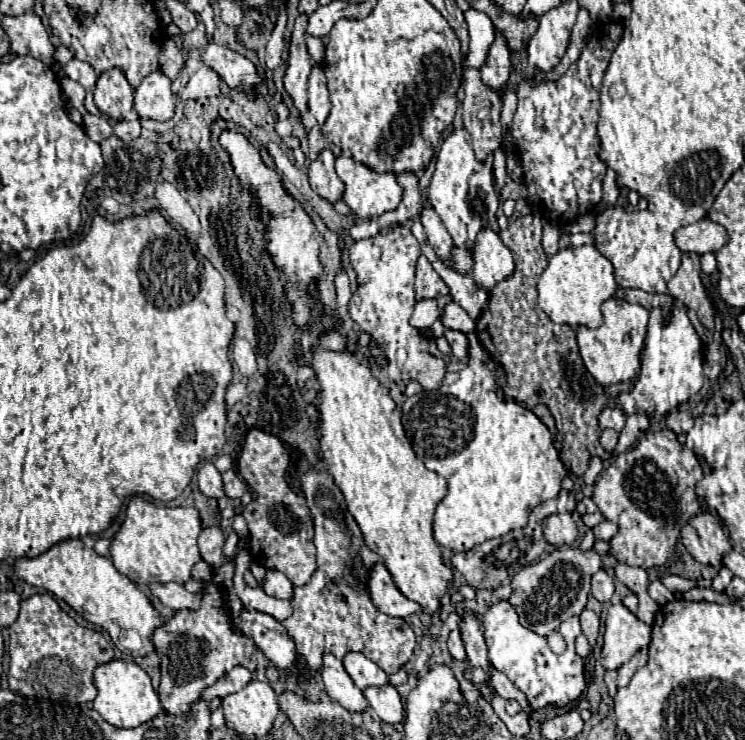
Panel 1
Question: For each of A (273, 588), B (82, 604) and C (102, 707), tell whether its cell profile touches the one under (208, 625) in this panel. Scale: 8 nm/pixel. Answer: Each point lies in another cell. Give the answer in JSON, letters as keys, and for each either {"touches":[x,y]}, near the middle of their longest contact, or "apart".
{"A":"apart","B":{"touches":[152,635]},"C":{"touches":[159,700]}}

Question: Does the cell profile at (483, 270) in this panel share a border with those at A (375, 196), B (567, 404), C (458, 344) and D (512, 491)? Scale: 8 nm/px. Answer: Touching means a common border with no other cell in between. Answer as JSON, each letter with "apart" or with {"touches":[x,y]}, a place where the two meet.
{"A":"apart","B":{"touches":[513,260]},"C":"apart","D":"apart"}

